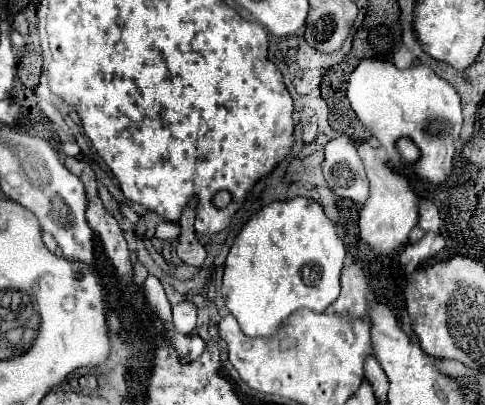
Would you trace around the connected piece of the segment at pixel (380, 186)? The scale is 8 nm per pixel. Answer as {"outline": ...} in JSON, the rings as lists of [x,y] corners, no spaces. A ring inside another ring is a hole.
{"outline":[[[361,143],[359,153],[363,157],[365,171],[369,177],[369,187],[371,187],[369,199],[365,201],[361,215],[359,215],[361,237],[365,243],[369,243],[379,253],[391,253],[407,241],[409,231],[417,225],[419,197],[415,195],[415,191],[409,185],[409,179],[403,173],[395,173],[395,169],[391,169],[385,161],[379,161],[375,157],[377,149],[373,149],[369,143]]]}

